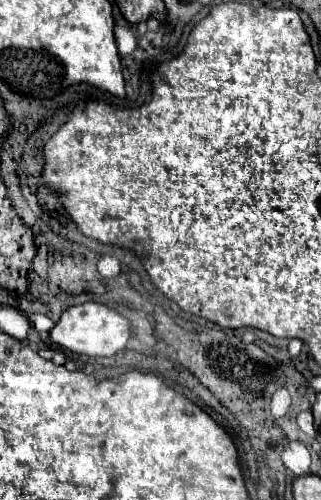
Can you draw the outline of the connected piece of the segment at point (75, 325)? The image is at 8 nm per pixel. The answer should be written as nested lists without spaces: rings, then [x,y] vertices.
[[[85,302],[67,308],[55,328],[51,330],[51,340],[65,350],[73,354],[85,354],[85,356],[115,356],[121,352],[131,338],[131,324],[125,316],[121,316],[117,310],[99,304],[99,302]]]

